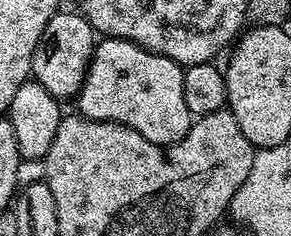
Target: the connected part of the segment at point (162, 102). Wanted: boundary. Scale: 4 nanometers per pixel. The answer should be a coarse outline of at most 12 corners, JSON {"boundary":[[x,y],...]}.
{"boundary":[[122,38],[94,45],[82,118],[174,146],[184,69]]}

